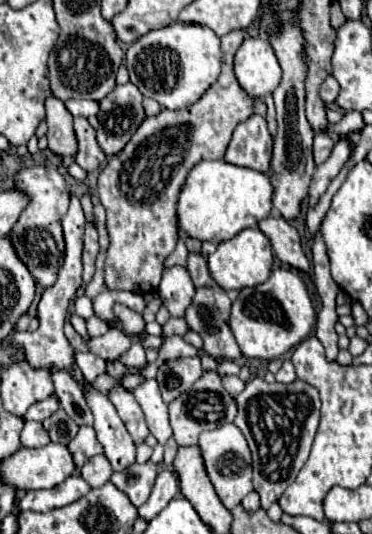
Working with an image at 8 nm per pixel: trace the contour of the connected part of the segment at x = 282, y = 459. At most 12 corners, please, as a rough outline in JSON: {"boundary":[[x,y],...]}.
{"boundary":[[304,380],[236,396],[262,508],[308,460],[320,420]]}

